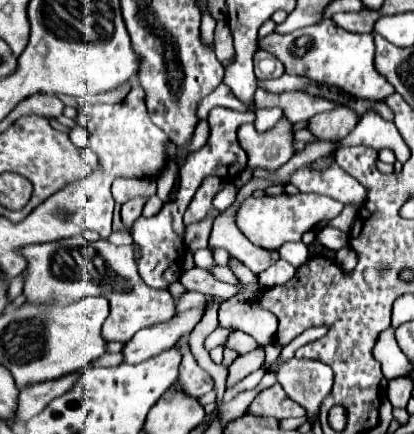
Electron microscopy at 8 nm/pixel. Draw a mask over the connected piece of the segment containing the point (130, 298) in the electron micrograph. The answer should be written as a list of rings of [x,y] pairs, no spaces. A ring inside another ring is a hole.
[[[74,236],[48,244],[26,246],[20,252],[28,260],[28,266],[24,270],[24,294],[28,302],[70,302],[82,296],[104,296],[110,300],[110,316],[106,318],[102,328],[108,342],[128,342],[138,330],[170,320],[174,316],[174,298],[170,296],[170,292],[150,288],[138,276],[132,246],[114,246],[106,240],[88,242],[84,236]],[[92,252],[102,258],[104,272],[100,272],[92,262]]]

